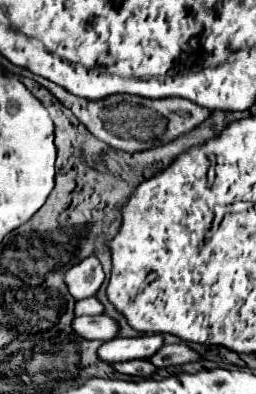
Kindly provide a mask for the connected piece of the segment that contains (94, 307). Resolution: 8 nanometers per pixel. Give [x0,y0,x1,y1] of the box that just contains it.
[74,297,104,315]

